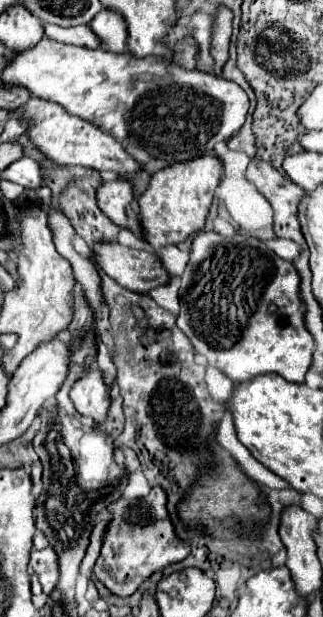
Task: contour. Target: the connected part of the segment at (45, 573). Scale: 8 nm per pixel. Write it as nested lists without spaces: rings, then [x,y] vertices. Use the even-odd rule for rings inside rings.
[[[45,547],[43,551],[33,551],[31,567],[35,569],[43,585],[43,593],[51,595],[53,587],[57,587],[57,553],[53,551],[53,547]]]

